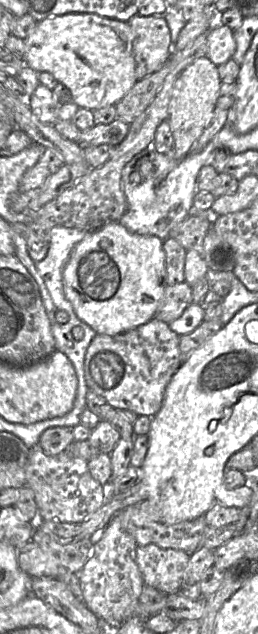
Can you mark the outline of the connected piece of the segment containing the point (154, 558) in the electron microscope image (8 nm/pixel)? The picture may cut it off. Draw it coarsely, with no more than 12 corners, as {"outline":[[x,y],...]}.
{"outline":[[148,544],[136,558],[145,585],[179,592],[189,553]]}

